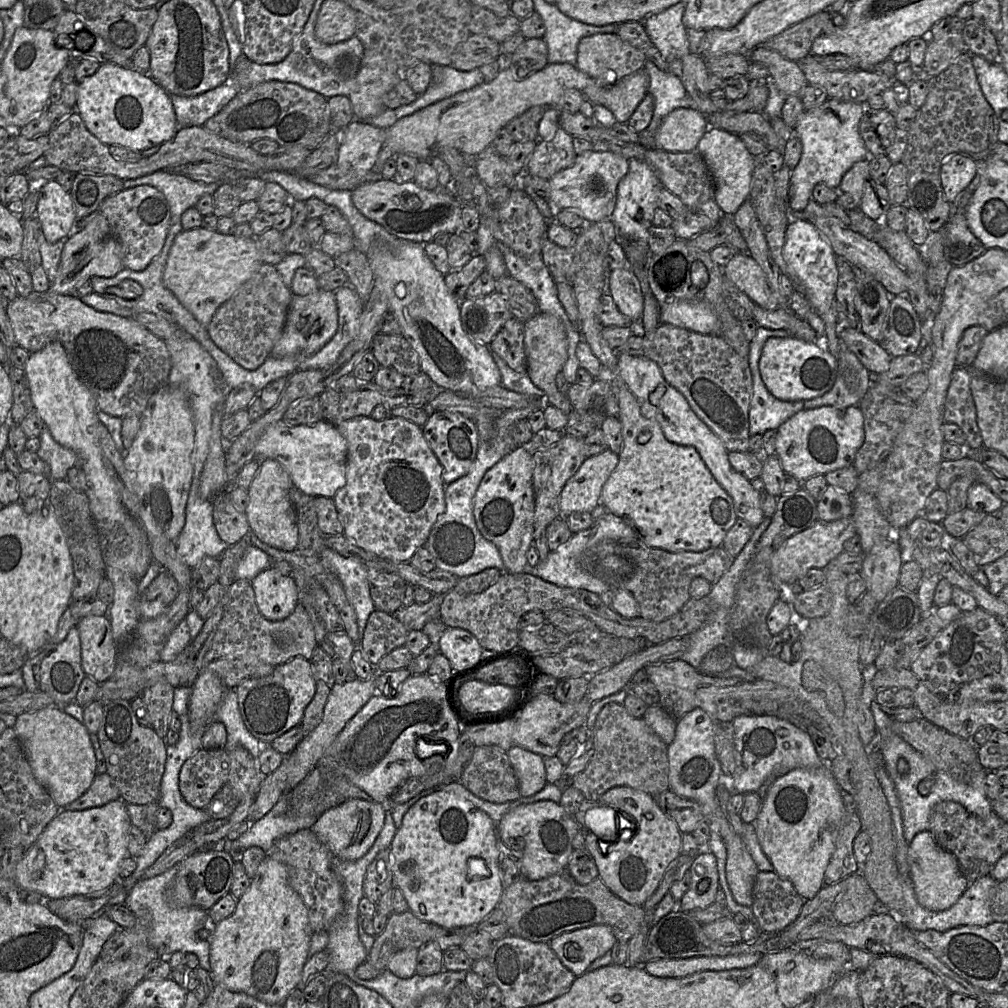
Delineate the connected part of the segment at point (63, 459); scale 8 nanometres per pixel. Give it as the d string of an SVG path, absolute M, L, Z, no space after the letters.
M45 426L39 435L40 447L37 455L49 466L52 481L66 479L68 470L79 465L79 456L71 449L57 443Z

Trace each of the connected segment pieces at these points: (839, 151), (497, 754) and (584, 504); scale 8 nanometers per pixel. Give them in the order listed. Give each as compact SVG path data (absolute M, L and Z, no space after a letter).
M828 98L823 104L805 110L793 128L802 142L799 163L792 169L788 205L803 211L812 199L815 185L824 183L837 189L844 174L858 161L868 159L869 153L860 134L860 121L866 103L843 102Z
M495 745L475 747L460 782L476 797L495 804L521 797L508 753Z
M607 449L586 457L561 491L558 517L574 511L591 512L600 503L602 487L617 466L618 456Z

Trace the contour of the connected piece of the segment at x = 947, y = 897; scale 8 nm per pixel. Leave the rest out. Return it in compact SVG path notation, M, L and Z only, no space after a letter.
M929 830L915 835L908 849L910 877L918 903L931 911L943 911L953 906L970 884L963 875L954 854L943 849Z

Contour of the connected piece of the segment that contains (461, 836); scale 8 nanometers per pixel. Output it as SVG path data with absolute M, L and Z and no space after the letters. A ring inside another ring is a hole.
M445 791L420 798L404 815L390 849L393 884L403 892L408 910L422 921L447 929L477 925L500 902L505 887L494 823L468 800ZM473 858L486 862L488 877L469 880L467 865Z

